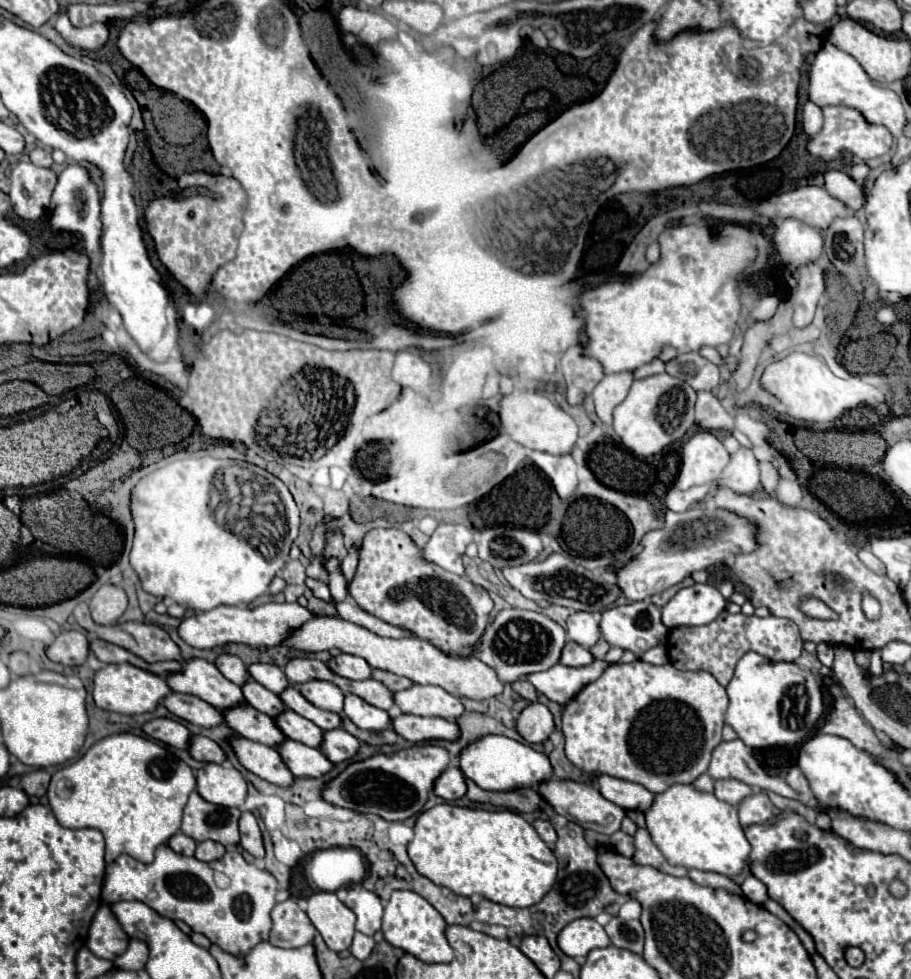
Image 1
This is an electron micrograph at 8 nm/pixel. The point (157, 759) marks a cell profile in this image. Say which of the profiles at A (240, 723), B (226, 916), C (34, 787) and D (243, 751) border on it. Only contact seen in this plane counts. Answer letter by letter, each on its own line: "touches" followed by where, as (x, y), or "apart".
A: apart
B: touches (138, 859)
C: touches (49, 784)
D: apart

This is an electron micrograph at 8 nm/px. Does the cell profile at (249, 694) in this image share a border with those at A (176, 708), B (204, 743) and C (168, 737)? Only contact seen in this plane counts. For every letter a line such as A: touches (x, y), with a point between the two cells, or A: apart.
A: apart
B: apart
C: apart

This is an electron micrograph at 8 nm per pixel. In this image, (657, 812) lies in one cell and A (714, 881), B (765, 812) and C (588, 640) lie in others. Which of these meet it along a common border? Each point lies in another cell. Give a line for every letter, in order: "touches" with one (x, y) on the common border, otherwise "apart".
A: touches (709, 871)
B: touches (738, 817)
C: apart

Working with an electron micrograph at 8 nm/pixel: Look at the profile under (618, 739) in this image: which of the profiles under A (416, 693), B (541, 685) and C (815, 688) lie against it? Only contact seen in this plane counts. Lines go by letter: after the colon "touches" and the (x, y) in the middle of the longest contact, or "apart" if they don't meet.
A: apart
B: touches (587, 684)
C: touches (728, 704)

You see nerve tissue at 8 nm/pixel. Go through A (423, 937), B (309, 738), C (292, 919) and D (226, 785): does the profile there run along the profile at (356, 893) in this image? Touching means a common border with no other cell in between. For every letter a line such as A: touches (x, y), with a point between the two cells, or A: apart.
A: touches (382, 917)
B: apart
C: apart
D: apart

